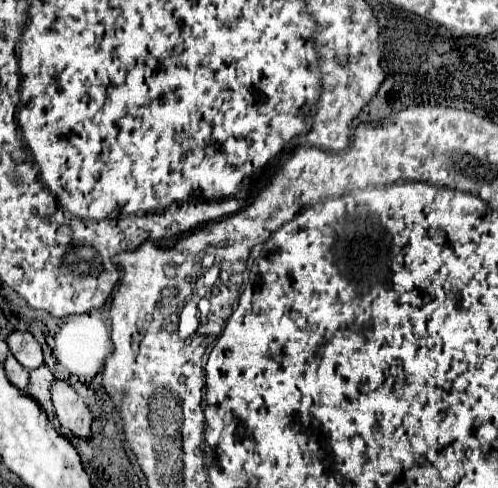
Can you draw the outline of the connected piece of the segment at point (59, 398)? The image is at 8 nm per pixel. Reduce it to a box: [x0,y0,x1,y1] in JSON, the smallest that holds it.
[51,379,93,439]

